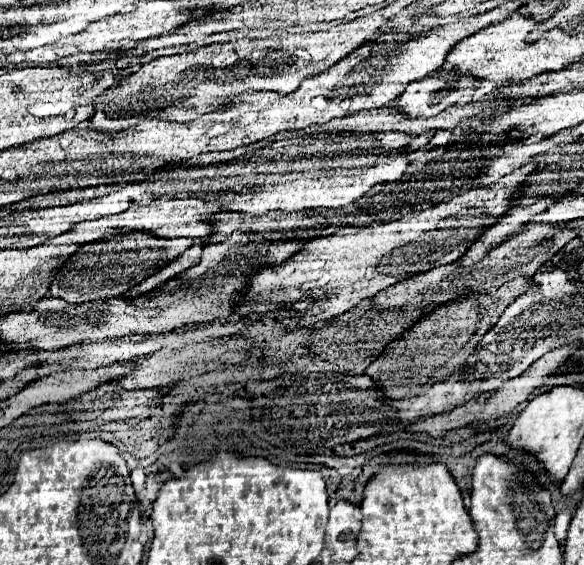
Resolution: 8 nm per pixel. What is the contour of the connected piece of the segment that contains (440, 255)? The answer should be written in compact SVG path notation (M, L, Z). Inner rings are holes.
M525 164L491 186L479 186L461 192L449 202L435 204L423 212L411 212L395 222L343 226L333 236L317 238L309 242L305 250L289 258L289 262L283 262L275 268L267 266L265 270L257 272L257 280L251 282L243 302L239 302L235 310L239 316L269 314L281 312L297 300L321 298L321 306L309 306L303 314L299 314L299 318L291 318L285 322L287 328L303 328L323 318L339 316L361 300L375 296L377 292L393 286L407 276L455 262L457 258L461 258L461 254L467 252L467 248L475 240L479 240L481 232L485 232L493 222L497 222L497 216L489 216L489 208L503 206L503 214L507 214L505 204L513 202L513 194L519 192L519 186L535 168L535 164ZM329 296L333 296L333 300L329 300Z

